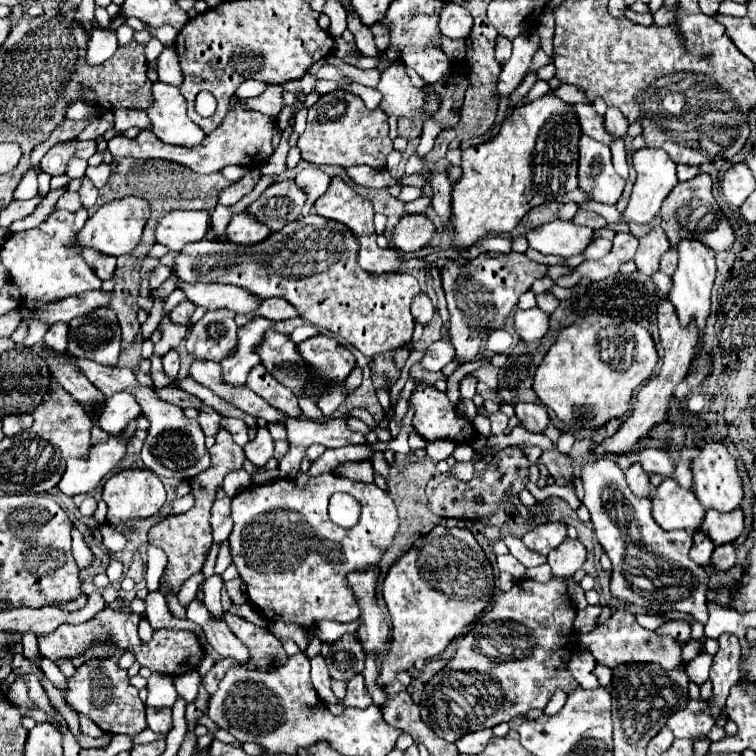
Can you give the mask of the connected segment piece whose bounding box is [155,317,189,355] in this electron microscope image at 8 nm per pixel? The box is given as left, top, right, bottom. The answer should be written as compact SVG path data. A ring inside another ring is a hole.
M165 317L165 319L161 319L161 331L163 331L163 337L155 345L155 353L157 355L165 355L167 351L175 349L187 337L189 325L177 325L169 317Z

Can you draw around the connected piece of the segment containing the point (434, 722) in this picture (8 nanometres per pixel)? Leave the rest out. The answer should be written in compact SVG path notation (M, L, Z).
M567 537L559 547L555 547L555 549L549 553L549 565L551 565L553 575L555 575L555 579L553 579L551 583L537 583L537 581L533 581L533 579L519 579L519 581L511 587L511 591L499 593L497 601L477 619L475 627L473 627L469 633L463 635L461 645L459 645L455 657L425 685L425 701L421 701L421 717L423 717L423 721L435 731L437 737L441 737L441 739L445 739L445 741L449 741L449 743L455 743L459 737L463 737L463 735L467 735L467 733L471 733L471 731L479 731L479 729L487 729L487 727L491 729L491 727L495 727L495 725L499 725L499 723L507 723L507 721L511 721L511 719L517 717L517 715L525 715L529 709L543 709L557 689L561 689L561 691L565 691L565 693L571 693L571 689L579 689L579 683L573 679L571 671L567 669L569 659L571 659L571 653L573 653L575 649L579 649L579 639L573 639L573 635L575 635L575 629L573 629L575 605L571 603L571 599L569 599L569 595L567 595L567 591L565 591L565 587L563 587L563 579L565 579L565 577L571 577L577 569L581 569L583 563L585 563L585 547L581 545L579 539L573 541L573 539Z

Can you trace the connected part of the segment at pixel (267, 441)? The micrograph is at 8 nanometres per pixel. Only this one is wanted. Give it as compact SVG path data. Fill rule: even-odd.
M259 427L257 429L257 437L253 441L249 441L249 445L245 445L243 451L245 451L245 457L253 465L263 467L273 457L273 447L275 447L275 441L273 441L269 429L267 427Z

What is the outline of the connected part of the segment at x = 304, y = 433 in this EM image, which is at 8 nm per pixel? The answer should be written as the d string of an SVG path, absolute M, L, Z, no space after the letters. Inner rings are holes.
M329 417L323 421L313 419L287 419L287 437L289 451L279 461L281 477L293 479L299 473L299 463L305 455L305 449L313 443L321 443L325 447L345 447L345 445L365 445L365 437L357 431L351 431L345 417Z

